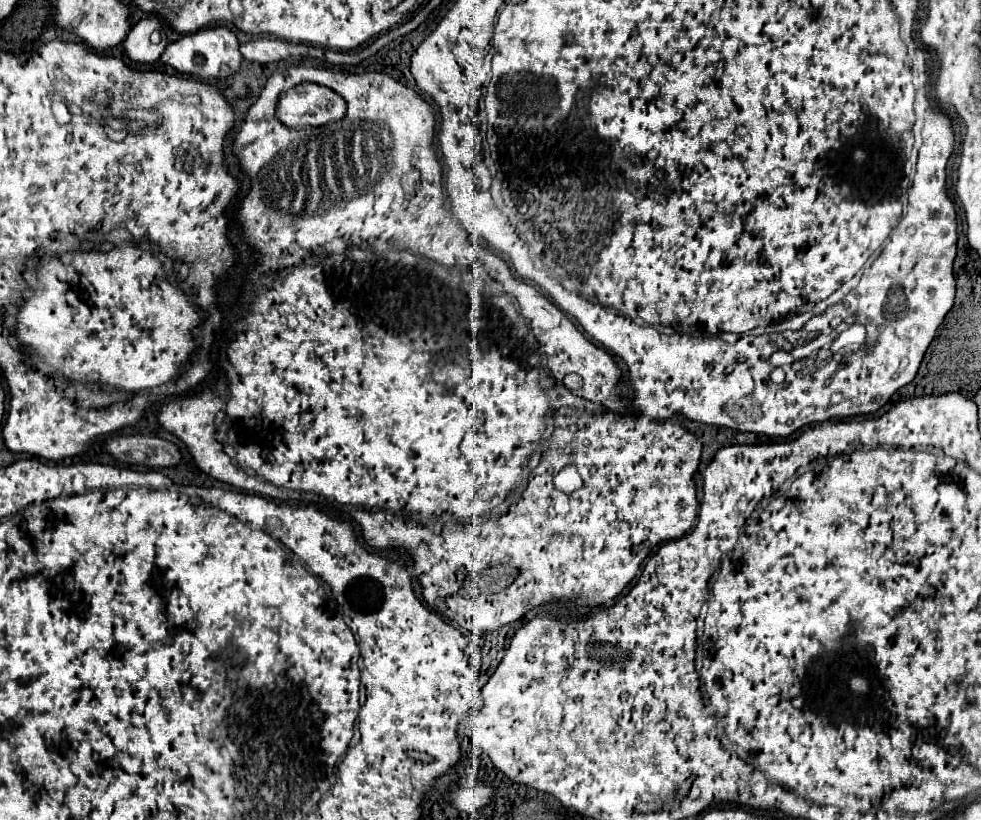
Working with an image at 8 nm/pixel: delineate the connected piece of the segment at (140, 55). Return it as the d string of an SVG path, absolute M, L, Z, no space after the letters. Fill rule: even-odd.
M157 17L141 19L137 25L131 27L127 39L123 41L125 55L133 63L155 63L161 57L165 47L167 47L165 29L163 29L163 25L161 25L161 21ZM153 31L161 31L161 41L159 43L151 41Z

